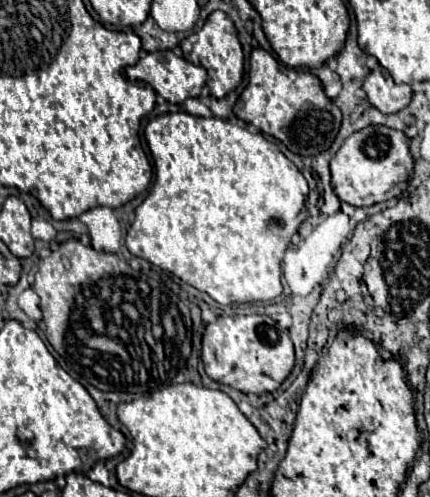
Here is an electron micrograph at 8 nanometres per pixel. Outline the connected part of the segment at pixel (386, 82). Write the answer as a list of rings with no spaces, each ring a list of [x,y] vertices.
[[[382,66],[370,72],[362,88],[366,92],[366,100],[382,114],[400,112],[410,104],[412,98],[412,88],[408,84],[396,84],[390,72]]]

